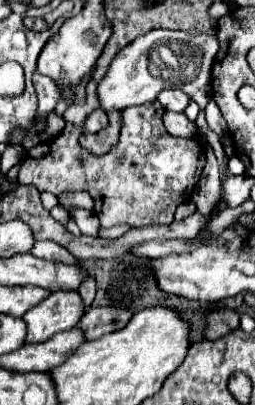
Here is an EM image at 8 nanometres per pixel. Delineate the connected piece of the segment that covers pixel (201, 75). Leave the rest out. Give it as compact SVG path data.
M150 31L134 39L130 45L126 45L116 53L114 61L108 67L108 73L102 77L96 89L100 109L108 113L114 109L122 111L126 107L152 103L158 97L158 93L164 89L182 89L204 109L210 99L210 85L206 93L206 75L210 75L216 53L218 53L216 35Z

